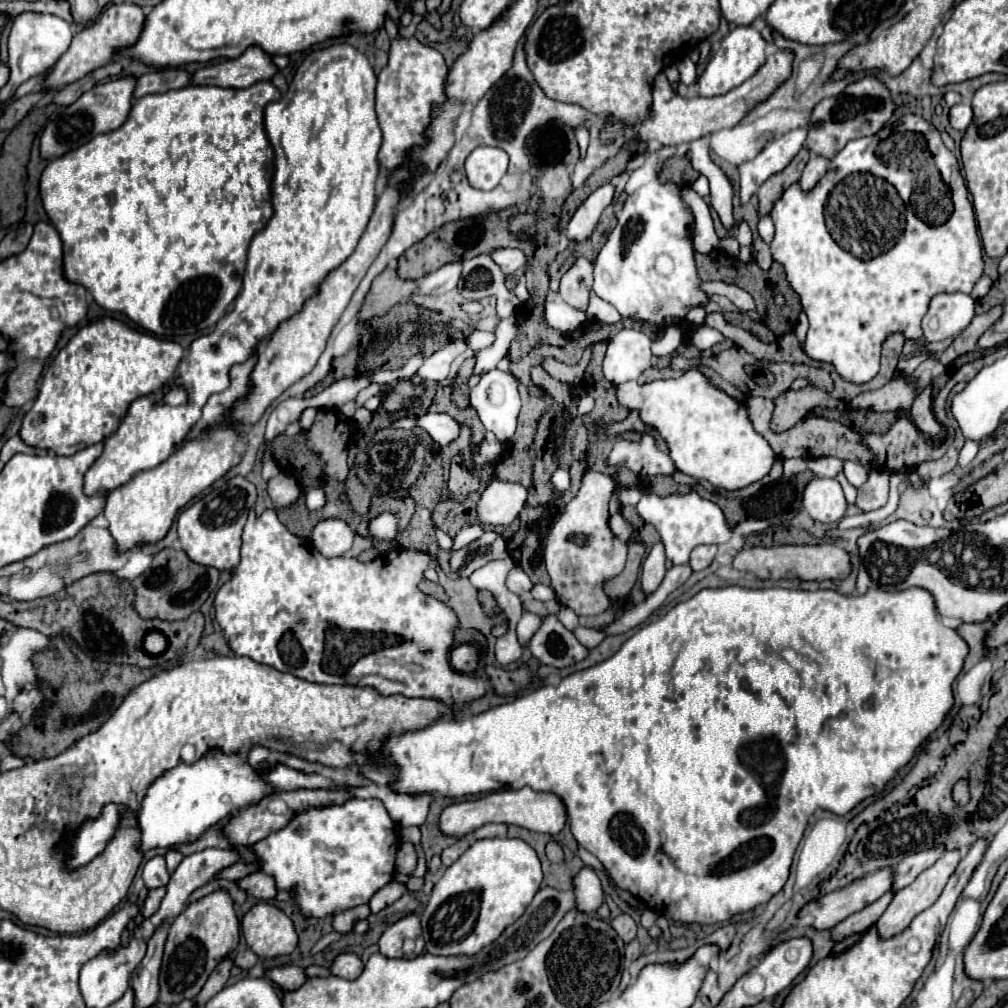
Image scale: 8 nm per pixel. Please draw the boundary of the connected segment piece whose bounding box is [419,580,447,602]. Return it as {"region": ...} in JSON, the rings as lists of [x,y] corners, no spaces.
{"region":[[[423,580],[423,582],[419,584],[419,590],[421,590],[421,592],[425,592],[425,594],[429,594],[429,596],[433,596],[433,598],[437,598],[437,600],[447,602],[447,594],[445,594],[445,592],[443,592],[443,588],[441,588],[439,584],[435,584],[435,582]]]}

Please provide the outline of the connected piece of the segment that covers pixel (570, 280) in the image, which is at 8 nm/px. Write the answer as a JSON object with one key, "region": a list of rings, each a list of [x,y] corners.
{"region":[[[579,258],[573,268],[561,278],[561,298],[577,308],[587,308],[589,292],[591,292],[591,268],[593,264],[587,258]]]}

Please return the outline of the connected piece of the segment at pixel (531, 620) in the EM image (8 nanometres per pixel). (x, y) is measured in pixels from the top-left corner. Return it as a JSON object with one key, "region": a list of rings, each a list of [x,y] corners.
{"region":[[[523,612],[519,624],[517,624],[517,638],[521,642],[521,646],[525,646],[529,642],[529,638],[535,634],[535,630],[539,628],[539,616],[531,614],[531,612]]]}

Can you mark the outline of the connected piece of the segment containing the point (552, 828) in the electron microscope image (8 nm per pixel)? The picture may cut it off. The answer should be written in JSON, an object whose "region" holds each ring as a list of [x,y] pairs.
{"region":[[[531,788],[521,790],[499,790],[491,792],[479,800],[465,800],[465,802],[453,802],[449,804],[441,818],[439,818],[439,832],[447,838],[461,838],[465,834],[473,834],[477,828],[489,822],[505,822],[505,824],[517,824],[533,832],[547,832],[557,834],[565,822],[567,814],[561,804],[561,800],[555,794],[549,792],[535,792]]]}

